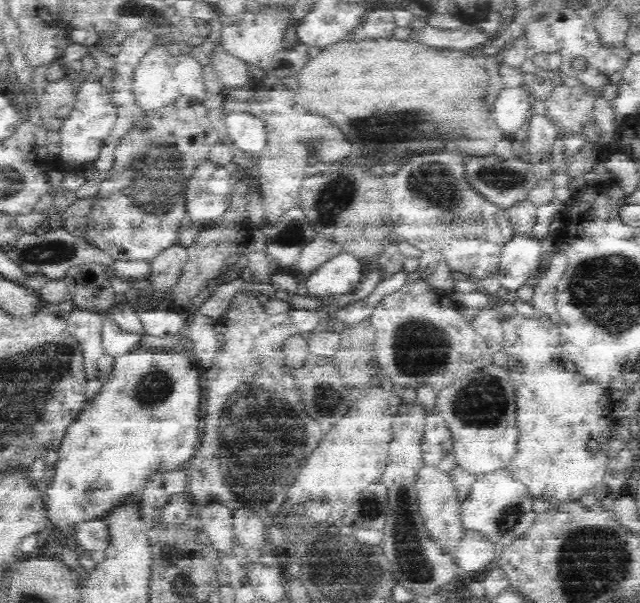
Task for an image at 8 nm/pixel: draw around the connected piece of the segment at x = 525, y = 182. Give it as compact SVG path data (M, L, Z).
M493 154L483 157L465 156L464 178L467 186L480 196L486 198L488 202L504 210L512 208L516 202L522 202L529 196L530 190L538 185L538 180L530 172L530 162L524 158L512 157L503 160Z

